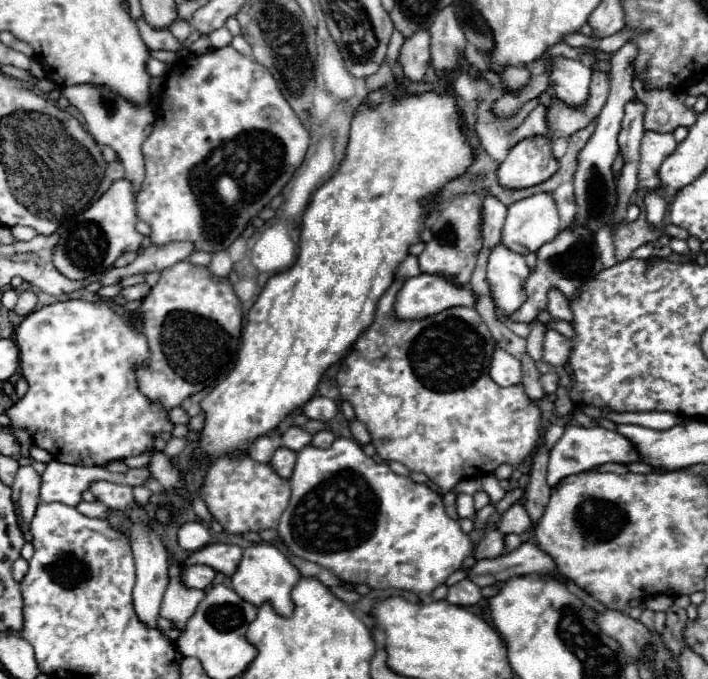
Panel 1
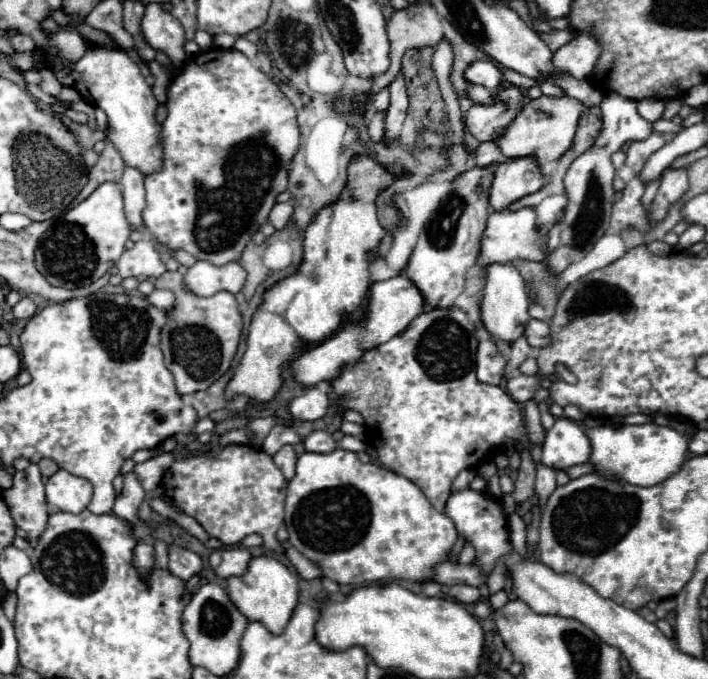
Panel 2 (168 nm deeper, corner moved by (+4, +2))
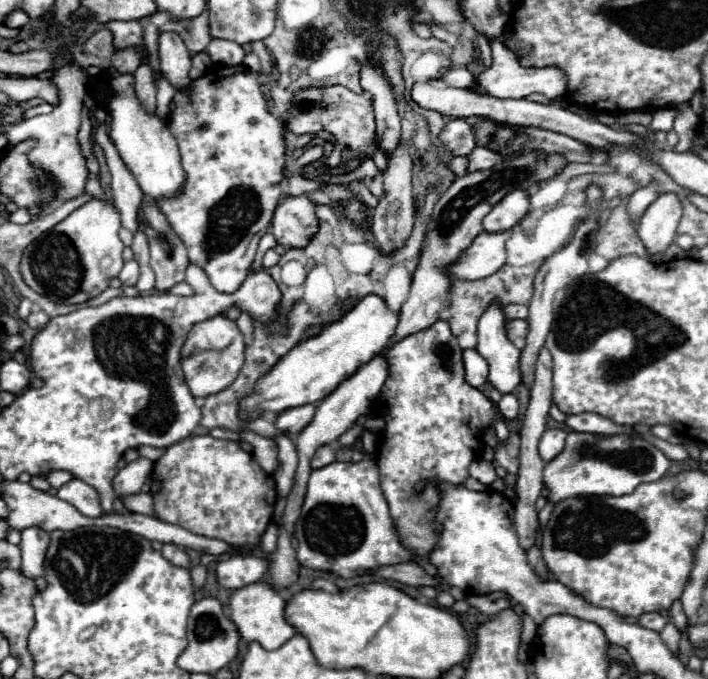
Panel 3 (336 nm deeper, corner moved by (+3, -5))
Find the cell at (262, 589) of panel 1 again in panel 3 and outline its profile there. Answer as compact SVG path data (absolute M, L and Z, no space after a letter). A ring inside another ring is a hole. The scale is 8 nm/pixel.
M254 582L250 586L234 590L230 598L230 620L238 626L244 642L258 642L266 650L276 650L296 634L296 630L284 620L284 604L286 602L282 596L266 582Z

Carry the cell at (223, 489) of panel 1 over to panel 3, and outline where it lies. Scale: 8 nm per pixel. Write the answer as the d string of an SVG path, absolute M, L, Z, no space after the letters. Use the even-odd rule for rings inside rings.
M192 434L182 442L170 444L154 462L150 496L154 498L154 514L158 520L206 538L246 546L258 544L272 520L276 484L238 442L218 440L210 434Z

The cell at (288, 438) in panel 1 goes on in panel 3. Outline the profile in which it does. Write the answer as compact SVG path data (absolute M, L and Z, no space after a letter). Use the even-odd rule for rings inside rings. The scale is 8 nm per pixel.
M244 430L244 432L242 432L242 438L252 444L256 462L258 462L268 474L272 474L272 472L276 470L276 466L278 466L278 446L276 446L276 442L270 440L270 438L258 436L258 434L250 432L250 430Z

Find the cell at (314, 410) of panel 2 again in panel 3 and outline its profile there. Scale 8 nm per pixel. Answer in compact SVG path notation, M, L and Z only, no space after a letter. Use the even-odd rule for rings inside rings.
M306 404L306 406L298 406L298 408L290 408L290 410L284 410L276 416L274 420L274 426L280 430L280 432L286 432L286 434L296 434L300 432L314 416L316 412L316 406L314 404Z

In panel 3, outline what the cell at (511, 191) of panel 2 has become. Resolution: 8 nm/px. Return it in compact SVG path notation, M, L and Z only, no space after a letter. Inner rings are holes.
M512 190L482 220L482 228L490 234L496 234L498 230L512 230L514 224L518 224L520 218L526 214L526 210L528 210L528 192Z

